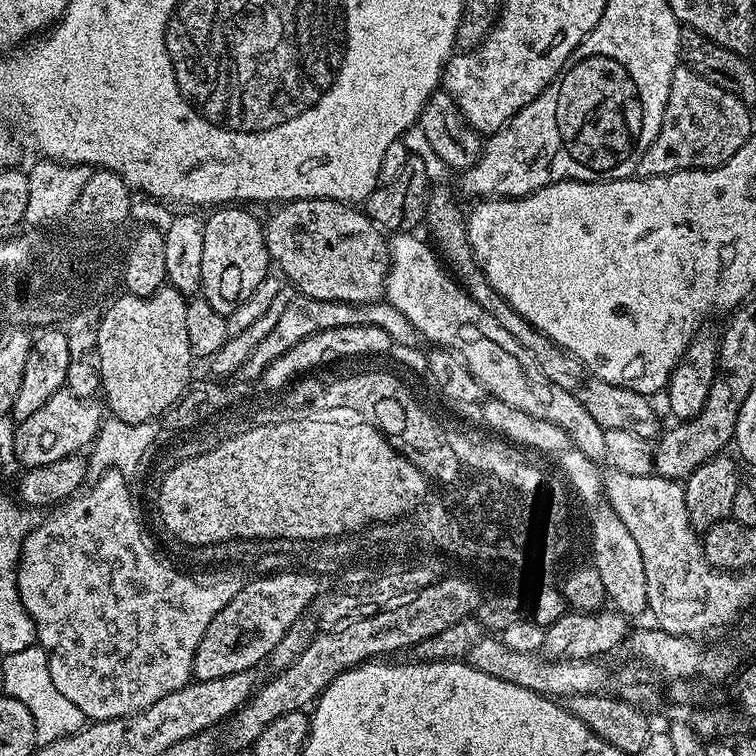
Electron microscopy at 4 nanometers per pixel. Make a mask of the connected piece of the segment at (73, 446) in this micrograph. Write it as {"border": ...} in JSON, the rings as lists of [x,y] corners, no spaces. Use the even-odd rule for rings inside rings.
{"border":[[[61,390],[30,414],[30,418],[19,421],[14,434],[14,454],[21,469],[46,466],[50,462],[58,462],[58,458],[66,458],[83,453],[84,447],[93,439],[97,439],[102,423],[102,404],[99,399],[83,400],[73,392]]]}

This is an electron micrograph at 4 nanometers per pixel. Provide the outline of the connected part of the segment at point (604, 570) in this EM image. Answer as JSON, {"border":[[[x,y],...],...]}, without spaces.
{"border":[[[601,504],[590,516],[591,563],[601,575],[608,600],[613,607],[629,618],[647,611],[646,570],[643,569],[642,554],[631,536],[630,530],[622,523],[622,518],[607,504]]]}

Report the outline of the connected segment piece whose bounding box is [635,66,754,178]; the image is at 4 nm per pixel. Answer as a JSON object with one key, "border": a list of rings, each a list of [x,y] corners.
{"border":[[[677,66],[674,78],[670,78],[670,98],[666,102],[666,110],[662,118],[662,126],[654,138],[654,142],[642,154],[635,170],[637,177],[665,176],[671,172],[687,172],[689,168],[716,168],[724,164],[738,150],[742,150],[748,137],[753,135],[752,116],[749,105],[742,103],[734,94],[722,90],[722,86],[714,86],[714,82],[706,82],[694,70]]]}

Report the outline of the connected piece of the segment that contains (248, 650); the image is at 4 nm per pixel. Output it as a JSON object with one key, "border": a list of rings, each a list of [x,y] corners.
{"border":[[[289,570],[247,581],[214,616],[214,622],[206,626],[202,642],[198,642],[196,653],[190,657],[191,675],[198,680],[226,678],[226,674],[250,672],[257,667],[255,664],[263,665],[274,646],[282,642],[282,634],[307,613],[305,611],[318,592],[314,577],[306,570]]]}

